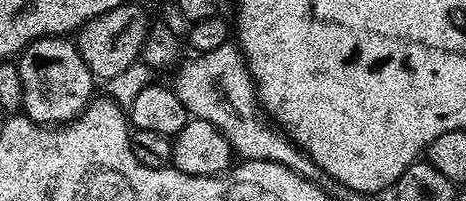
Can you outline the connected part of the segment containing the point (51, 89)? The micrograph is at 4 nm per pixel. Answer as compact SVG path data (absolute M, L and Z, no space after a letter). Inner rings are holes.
M49 35L37 39L22 50L16 64L23 81L23 103L21 110L33 123L61 125L77 119L90 100L95 98L96 80L94 74L84 65L78 44L73 38Z

